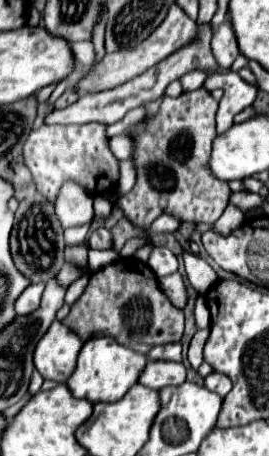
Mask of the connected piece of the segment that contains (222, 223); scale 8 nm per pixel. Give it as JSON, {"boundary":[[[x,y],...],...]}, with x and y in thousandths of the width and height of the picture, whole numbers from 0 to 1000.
{"boundary":[[[844,454],[829,463],[829,471],[784,493],[784,502],[799,511],[814,511],[814,515],[851,515],[851,511],[866,511],[903,489],[903,480],[911,476],[903,476],[903,467],[881,454]]]}

